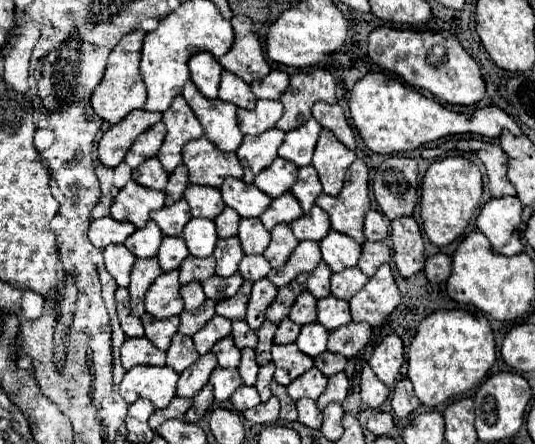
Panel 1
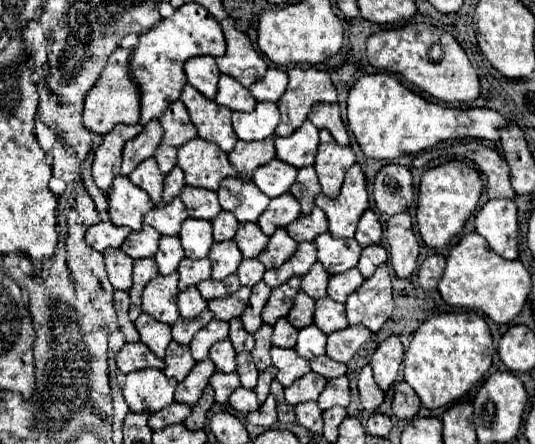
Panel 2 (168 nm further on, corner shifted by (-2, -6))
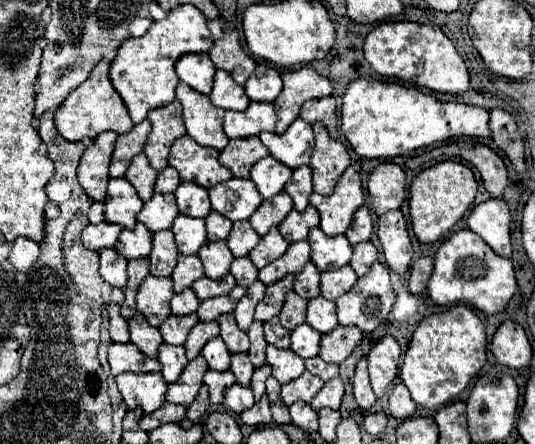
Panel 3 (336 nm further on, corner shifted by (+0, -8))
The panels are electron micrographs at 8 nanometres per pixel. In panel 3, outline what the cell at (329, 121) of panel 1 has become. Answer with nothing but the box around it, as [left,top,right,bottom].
[300,97,338,139]

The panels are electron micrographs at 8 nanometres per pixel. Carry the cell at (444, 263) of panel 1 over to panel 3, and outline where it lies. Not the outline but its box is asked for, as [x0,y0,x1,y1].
[410,257,434,293]

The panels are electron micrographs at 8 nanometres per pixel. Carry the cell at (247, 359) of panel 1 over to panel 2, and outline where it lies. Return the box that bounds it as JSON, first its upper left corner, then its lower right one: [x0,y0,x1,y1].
[236,353,258,389]

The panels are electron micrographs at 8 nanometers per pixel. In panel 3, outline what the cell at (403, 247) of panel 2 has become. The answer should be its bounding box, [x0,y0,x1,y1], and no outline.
[378,211,414,275]

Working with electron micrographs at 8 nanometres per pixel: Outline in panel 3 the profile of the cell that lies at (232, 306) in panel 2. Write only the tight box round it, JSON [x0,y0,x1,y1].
[198,287,246,321]

